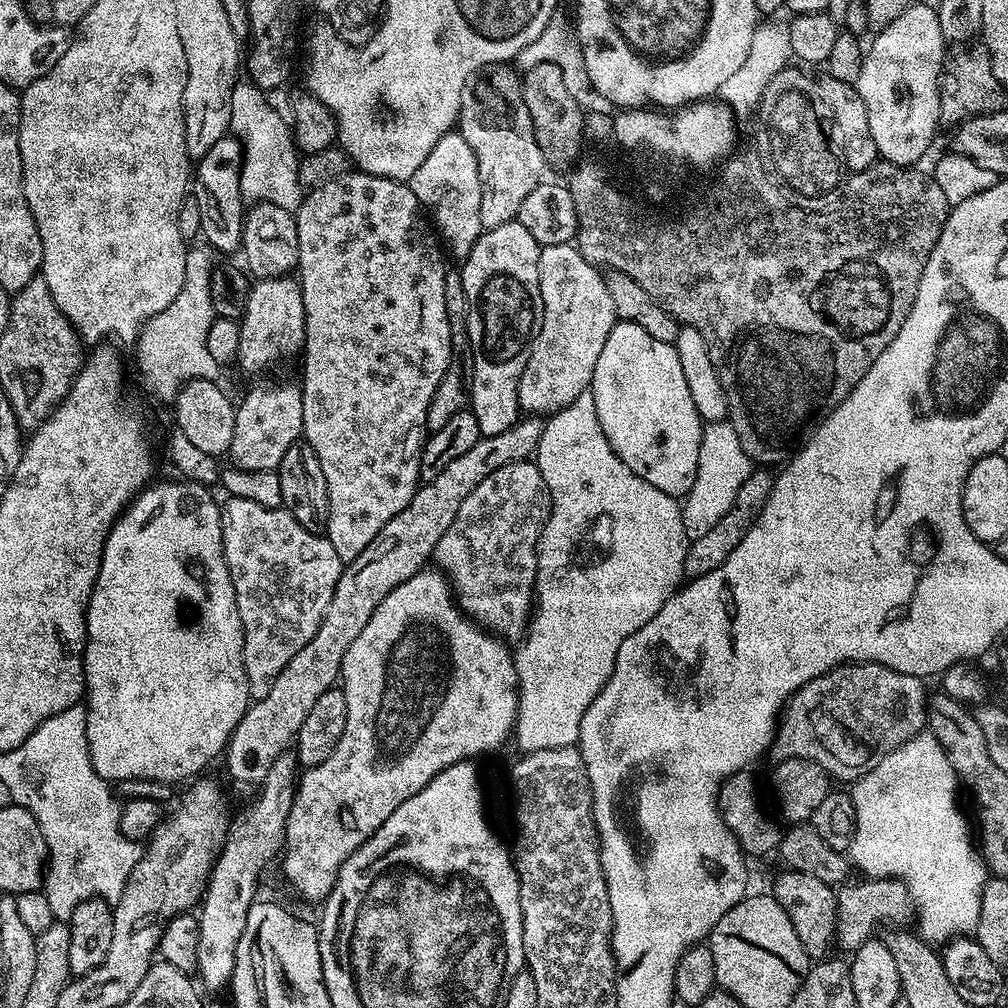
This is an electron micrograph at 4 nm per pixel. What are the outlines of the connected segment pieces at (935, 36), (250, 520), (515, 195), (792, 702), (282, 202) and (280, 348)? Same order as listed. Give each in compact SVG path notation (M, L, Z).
M914 2L890 26L879 29L875 33L872 45L867 45L862 62L862 74L856 83L856 89L862 94L862 102L866 102L866 110L870 114L870 134L874 138L874 146L879 159L889 160L892 164L919 165L920 159L928 152L932 139L936 136L936 128L940 123L940 73L946 63L946 41L942 34L942 26L938 22L938 14L933 5Z
M228 496L225 501L220 509L222 546L238 602L238 614L242 618L248 694L252 700L261 700L270 694L274 678L286 670L290 658L294 658L294 654L298 654L298 650L318 634L322 614L326 614L326 606L330 606L330 598L334 598L334 586L338 586L342 565L327 535L298 526L296 519L284 507L258 506L258 502L237 496Z
M492 66L479 79L475 81L476 92L468 90L464 93L458 131L466 142L470 142L474 158L478 158L478 178L482 182L482 226L487 230L516 219L526 194L542 182L543 176L540 175L546 169L546 161L536 141L530 110L526 110L522 98L521 77L511 67Z
M845 662L838 668L832 668L826 674L822 674L818 678L814 678L810 682L806 682L796 691L796 693L788 699L788 703L784 706L784 711L779 717L774 739L770 749L771 755L776 755L777 761L781 760L815 760L818 766L822 766L822 770L828 772L829 777L833 781L848 780L847 782L855 782L861 776L866 775L870 770L874 770L874 766L878 766L882 762L882 758L886 758L895 748L905 747L908 739L917 736L919 732L925 731L928 723L928 698L929 693L924 692L925 681L918 676L910 674L902 674L898 670L890 670L881 664L857 664L855 662Z
M251 82L237 83L232 89L230 102L231 135L240 142L242 155L240 157L240 194L248 202L270 202L274 206L282 206L282 210L295 213L300 203L304 201L305 189L300 183L296 166L298 163L298 149L292 138L292 130L287 119L280 117L280 112L267 100L265 89L256 87Z
M291 275L275 276L265 280L256 280L249 287L244 314L238 321L240 325L240 341L238 342L238 365L244 372L256 372L263 364L272 364L283 356L292 356L304 346L304 307L302 306L302 290L299 279Z

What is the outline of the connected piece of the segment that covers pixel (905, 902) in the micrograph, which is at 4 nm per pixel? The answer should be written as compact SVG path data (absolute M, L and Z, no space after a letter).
M859 878L845 882L836 888L836 935L848 947L855 950L863 946L873 935L879 924L884 926L904 926L914 916L912 896L901 880L878 880L875 878Z

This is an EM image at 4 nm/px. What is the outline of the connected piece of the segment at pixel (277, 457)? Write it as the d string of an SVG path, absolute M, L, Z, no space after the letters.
M256 384L244 396L244 401L236 404L234 418L234 438L230 438L227 455L232 456L231 463L242 470L258 470L259 468L279 469L282 454L290 450L290 446L301 439L304 430L302 422L302 391L292 384Z

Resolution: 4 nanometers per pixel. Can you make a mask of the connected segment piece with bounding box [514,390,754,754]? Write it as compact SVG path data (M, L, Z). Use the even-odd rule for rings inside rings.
M591 390L578 394L578 398L574 398L574 402L570 402L570 406L551 413L544 420L542 438L538 438L534 463L538 466L548 487L548 493L552 499L552 510L548 513L548 521L544 524L544 533L540 535L540 544L536 547L536 600L538 607L533 611L528 621L528 630L522 641L524 649L521 652L517 651L514 656L516 677L520 683L520 710L514 729L514 744L516 740L517 746L521 748L519 750L521 753L571 748L579 741L582 714L586 714L590 702L594 702L594 698L602 690L602 686L606 686L616 665L618 650L622 650L622 642L626 642L626 638L630 638L630 634L634 634L634 630L642 630L642 626L646 626L646 622L650 622L650 618L654 618L654 614L658 614L658 610L662 610L664 603L681 587L682 581L685 579L684 563L690 541L702 538L702 534L707 534L718 523L718 518L722 518L722 514L726 514L726 510L730 510L730 506L734 506L734 498L738 498L738 489L754 470L752 459L748 457L746 450L742 450L742 442L738 442L738 434L727 419L705 423L703 430L698 450L698 470L694 478L694 486L688 491L688 495L683 497L684 509L679 512L678 509L672 508L674 498L670 494L662 494L662 490L658 490L654 486L650 486L650 482L638 478L638 474L634 474L634 470L630 470L630 466L626 466L626 462L622 462L622 458L618 458L618 454L614 454L606 434L602 434L602 426L598 422L598 409L594 406L594 394Z

